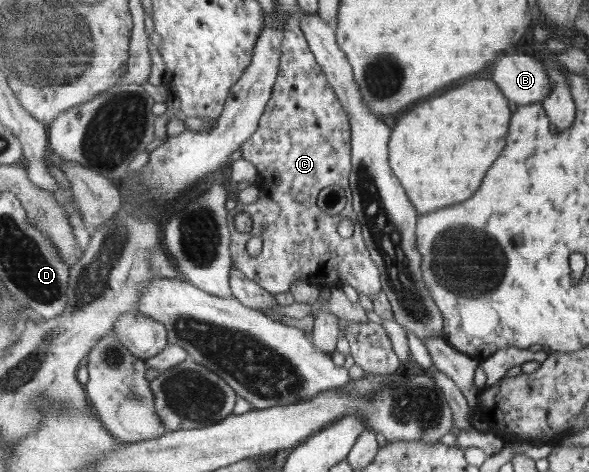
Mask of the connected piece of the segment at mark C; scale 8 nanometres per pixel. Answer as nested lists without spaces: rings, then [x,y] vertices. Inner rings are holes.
[[[291,17],[286,19],[284,23],[285,30],[285,39],[283,39],[281,51],[283,55],[281,57],[281,62],[279,62],[279,75],[272,93],[272,98],[267,104],[265,113],[260,119],[260,124],[258,130],[241,146],[240,151],[242,152],[242,157],[249,162],[255,165],[257,171],[261,175],[261,184],[260,189],[260,198],[259,201],[255,204],[246,205],[246,204],[237,204],[233,211],[230,211],[228,215],[228,220],[231,228],[231,253],[234,258],[234,265],[239,268],[245,275],[248,275],[249,279],[256,281],[261,287],[264,287],[267,291],[270,291],[272,294],[284,294],[298,282],[307,282],[310,284],[315,284],[319,287],[333,287],[335,285],[350,285],[353,287],[357,293],[362,293],[369,297],[371,301],[377,298],[377,295],[381,293],[383,289],[381,272],[379,267],[376,266],[375,260],[371,257],[371,252],[369,251],[366,239],[364,238],[363,232],[361,231],[360,225],[358,224],[358,215],[354,211],[353,198],[351,194],[348,196],[349,201],[347,203],[347,208],[337,215],[329,215],[327,212],[323,212],[321,207],[318,205],[318,197],[322,189],[329,187],[330,185],[340,185],[343,189],[346,189],[351,193],[350,189],[350,177],[353,170],[352,167],[352,154],[353,154],[353,143],[352,143],[352,125],[350,122],[350,115],[346,112],[346,107],[342,104],[342,100],[339,99],[339,96],[335,93],[334,87],[330,84],[330,80],[326,76],[326,71],[321,64],[318,63],[314,51],[311,51],[310,43],[302,30],[302,25],[300,24],[297,17]],[[247,212],[250,214],[252,219],[252,230],[247,233],[240,233],[236,231],[235,228],[235,219],[232,218],[233,214],[239,215],[239,213]],[[343,219],[351,220],[351,225],[353,231],[349,238],[343,238],[339,235],[339,225]],[[260,236],[263,241],[262,250],[260,254],[252,257],[247,253],[247,243],[251,237]]]

